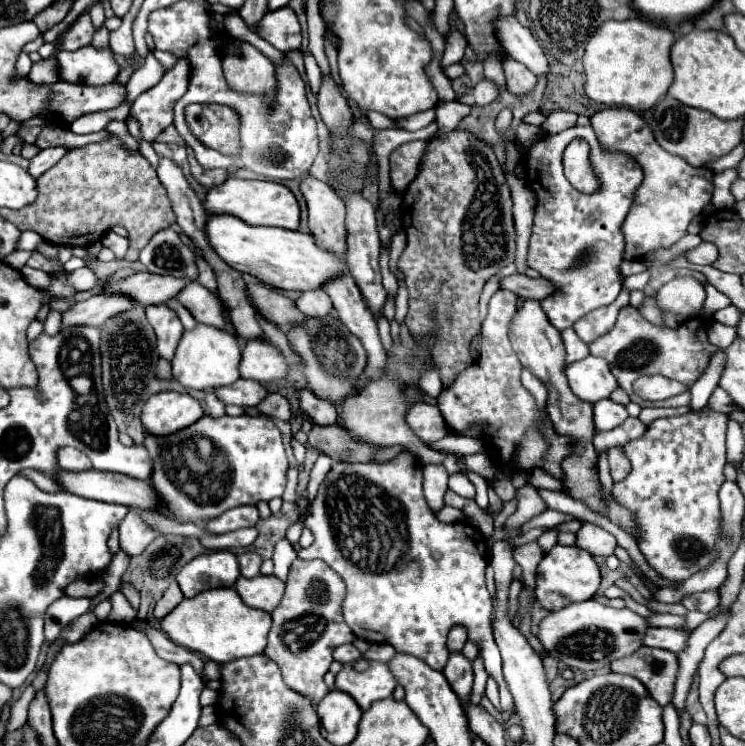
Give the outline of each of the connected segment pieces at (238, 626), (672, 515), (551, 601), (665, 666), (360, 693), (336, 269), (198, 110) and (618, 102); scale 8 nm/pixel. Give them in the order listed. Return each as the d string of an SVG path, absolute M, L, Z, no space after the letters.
M214 588L194 598L184 598L172 614L166 614L166 618L160 620L160 624L172 642L198 652L208 660L226 664L236 658L262 654L272 620L268 612L246 606L234 588Z
M702 408L674 418L654 420L646 434L634 442L622 446L622 452L630 460L630 474L614 484L612 494L620 504L626 504L640 526L638 548L648 560L648 564L668 580L686 580L692 574L712 566L718 560L718 540L722 540L722 512L718 490L724 482L724 464L726 464L726 414L712 412Z
M556 544L538 564L536 574L536 600L548 612L566 608L572 602L584 602L592 598L600 586L600 572L596 560L578 546L560 546Z
M642 646L638 652L610 662L612 672L630 674L638 678L660 706L666 706L674 698L674 684L678 678L678 656L670 650Z
M360 658L342 666L342 670L336 674L334 688L350 694L362 710L368 710L372 702L392 696L396 680L386 664Z
M208 216L206 234L210 238L210 246L222 256L222 260L238 272L248 272L256 276L266 286L274 286L278 290L320 290L326 282L344 274L346 264L344 258L324 250L316 244L314 236L284 230L284 228L266 228L266 226L246 226L242 220L234 216Z
M190 104L186 120L198 140L224 156L240 154L240 118L230 106Z
M628 18L624 22L608 20L586 44L584 54L584 92L590 100L606 106L624 106L632 110L652 108L672 84L670 66L670 46L674 44L674 34L648 22L644 18Z

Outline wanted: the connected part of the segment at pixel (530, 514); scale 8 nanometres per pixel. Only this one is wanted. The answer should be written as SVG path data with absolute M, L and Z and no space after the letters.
M526 484L522 490L520 490L520 496L518 496L518 510L506 520L504 526L508 528L514 528L514 526L522 526L526 522L530 522L534 516L542 514L546 510L546 504L544 500L540 498L540 494L536 492L536 488L532 484Z

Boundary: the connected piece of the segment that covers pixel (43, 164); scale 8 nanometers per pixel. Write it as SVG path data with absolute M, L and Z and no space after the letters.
M46 148L46 150L40 150L40 152L30 160L28 174L30 174L32 178L40 178L40 174L46 172L50 166L54 166L66 152L68 152L68 148Z

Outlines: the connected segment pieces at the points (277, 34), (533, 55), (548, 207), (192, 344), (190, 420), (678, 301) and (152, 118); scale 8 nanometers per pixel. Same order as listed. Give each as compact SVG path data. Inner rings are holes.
M288 6L268 12L266 18L260 21L256 33L284 54L290 50L300 50L302 46L300 22L294 10Z
M502 18L498 26L500 26L498 32L504 50L514 60L522 62L534 76L548 76L550 72L548 58L540 48L540 44L536 42L536 38L532 36L532 32L524 28L516 18Z
M574 126L574 128L568 128L560 134L544 134L528 150L524 164L526 164L526 174L528 174L528 186L536 192L536 198L538 198L526 262L530 268L538 270L542 274L542 278L546 278L558 286L558 292L550 298L544 298L540 302L540 306L546 312L550 324L558 332L562 332L566 328L572 328L572 324L578 318L586 316L590 310L612 304L622 290L622 284L618 280L618 266L622 262L622 252L624 252L624 238L620 232L620 224L632 206L634 190L642 182L642 168L632 158L628 158L624 154L606 154L600 148L598 138L590 126ZM574 138L584 138L590 144L592 170L596 172L596 176L600 180L600 188L594 194L584 194L584 192L576 190L562 172L562 154Z
M198 324L194 330L186 330L178 342L176 354L172 358L172 376L186 390L214 390L218 386L228 386L240 378L238 374L240 362L240 344L226 330L214 330L210 326ZM206 382L206 384L194 384Z
M162 392L154 394L154 398L150 398L150 402L142 408L142 426L146 434L168 436L192 426L202 416L204 410L200 402L190 394Z
M678 276L664 284L656 294L658 306L662 310L672 310L676 314L682 314L684 318L700 316L704 298L704 284L694 276Z
M182 58L154 88L136 98L130 108L130 118L138 120L144 140L154 142L156 136L172 124L172 108L186 94L190 72L190 60Z

